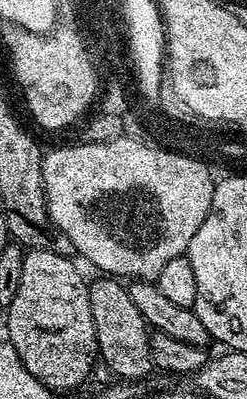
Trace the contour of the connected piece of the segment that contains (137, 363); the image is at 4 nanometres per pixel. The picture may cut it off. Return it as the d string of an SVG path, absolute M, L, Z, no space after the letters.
M97 276L89 282L89 299L91 300L91 320L95 320L95 336L97 337L97 353L100 361L113 374L118 374L118 379L133 380L129 378L145 378L149 373L154 373L155 367L151 348L149 347L149 335L151 327L143 320L139 308L135 308L135 300L131 300L129 287L124 281L112 276Z

